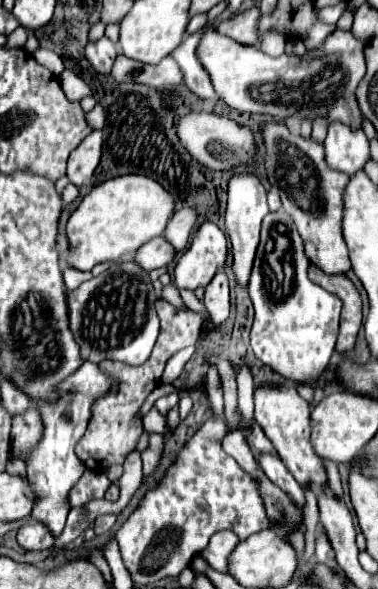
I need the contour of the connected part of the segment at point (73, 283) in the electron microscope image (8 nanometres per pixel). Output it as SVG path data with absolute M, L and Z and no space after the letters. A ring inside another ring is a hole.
M66 269L64 271L64 283L68 287L68 291L74 291L80 287L80 283L92 279L92 273L84 273L84 271L76 271L76 269Z

